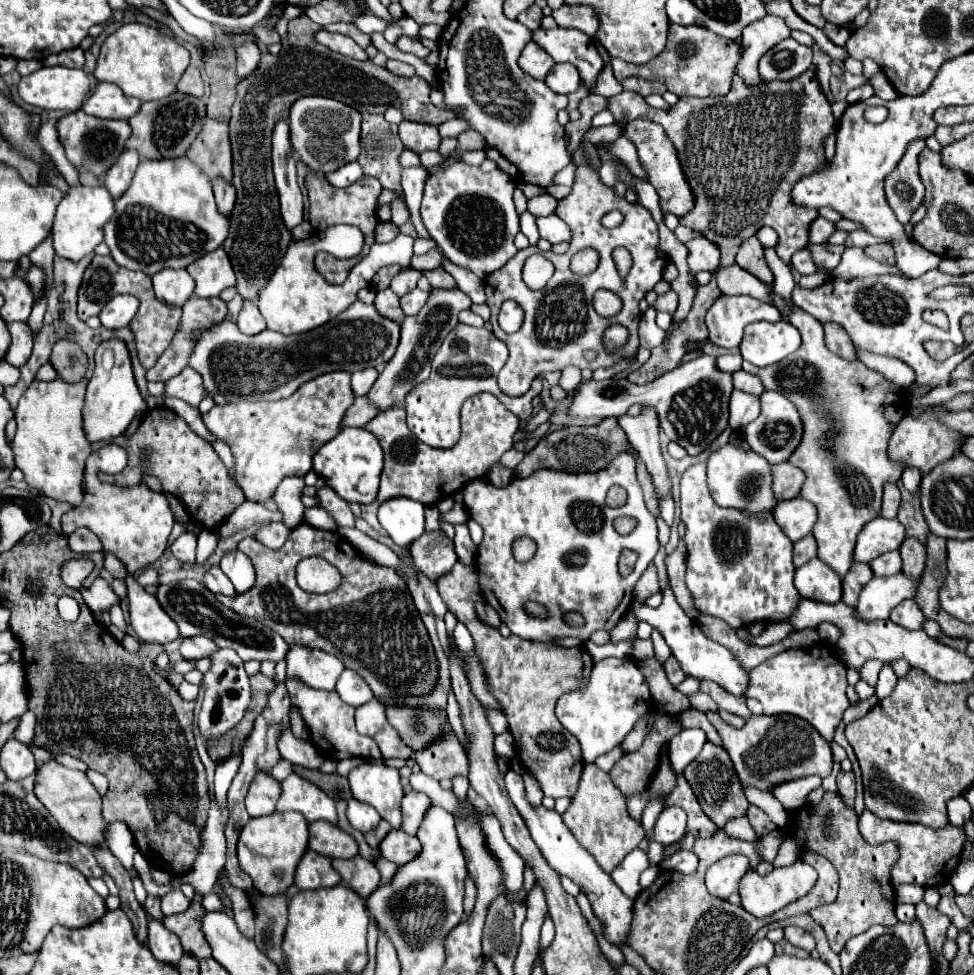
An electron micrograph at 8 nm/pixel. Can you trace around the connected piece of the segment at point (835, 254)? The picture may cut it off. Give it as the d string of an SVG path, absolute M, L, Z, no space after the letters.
M808 244L808 250L820 270L832 270L840 262L840 256L844 252L842 246L832 246L832 244Z

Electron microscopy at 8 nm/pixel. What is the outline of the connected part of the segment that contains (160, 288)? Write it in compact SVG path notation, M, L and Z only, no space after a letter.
M186 270L158 272L156 276L152 276L152 284L156 298L170 306L182 306L194 292L194 280Z

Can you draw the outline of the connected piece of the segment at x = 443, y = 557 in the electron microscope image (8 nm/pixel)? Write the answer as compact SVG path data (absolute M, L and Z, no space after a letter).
M442 530L422 534L410 545L409 550L414 566L432 580L450 572L458 560L452 540Z

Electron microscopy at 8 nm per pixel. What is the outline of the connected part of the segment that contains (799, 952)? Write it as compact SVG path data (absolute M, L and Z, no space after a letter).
M786 938L780 940L780 942L776 942L776 954L792 954L792 956L798 956L798 958L808 958L808 956L810 956L810 952L788 944Z

